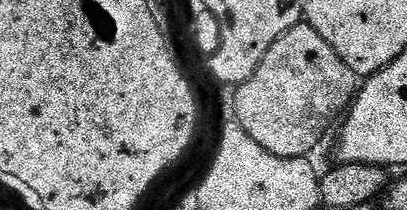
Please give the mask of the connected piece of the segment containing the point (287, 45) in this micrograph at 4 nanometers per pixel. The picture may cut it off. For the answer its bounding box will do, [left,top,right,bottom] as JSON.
[232,21,359,158]

